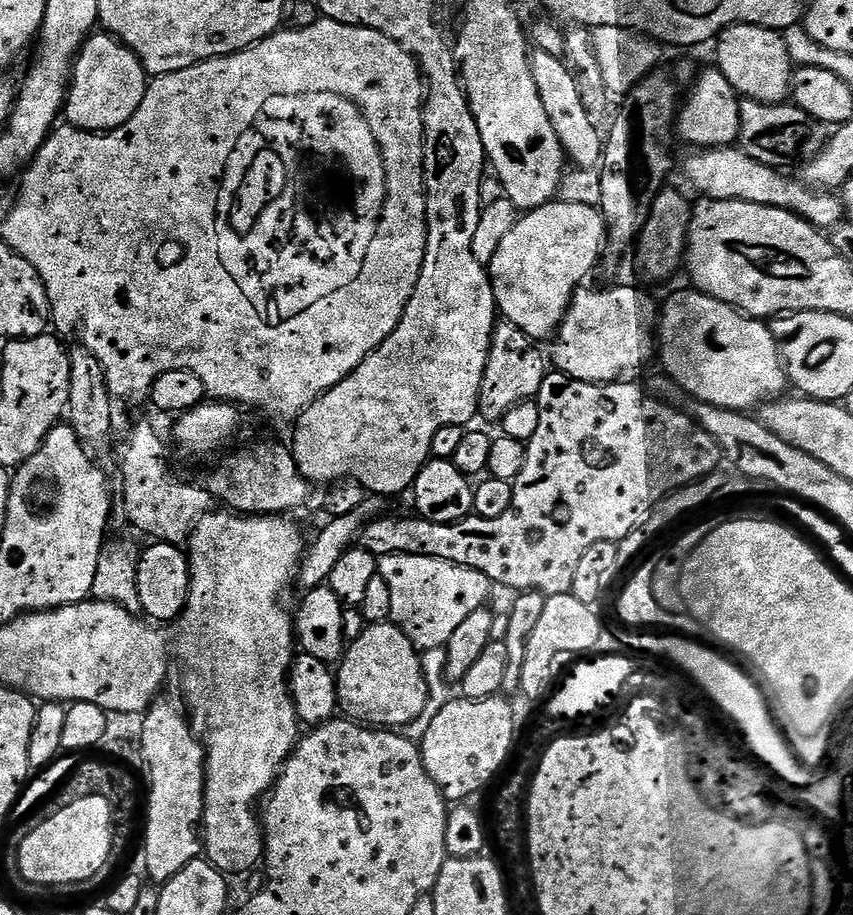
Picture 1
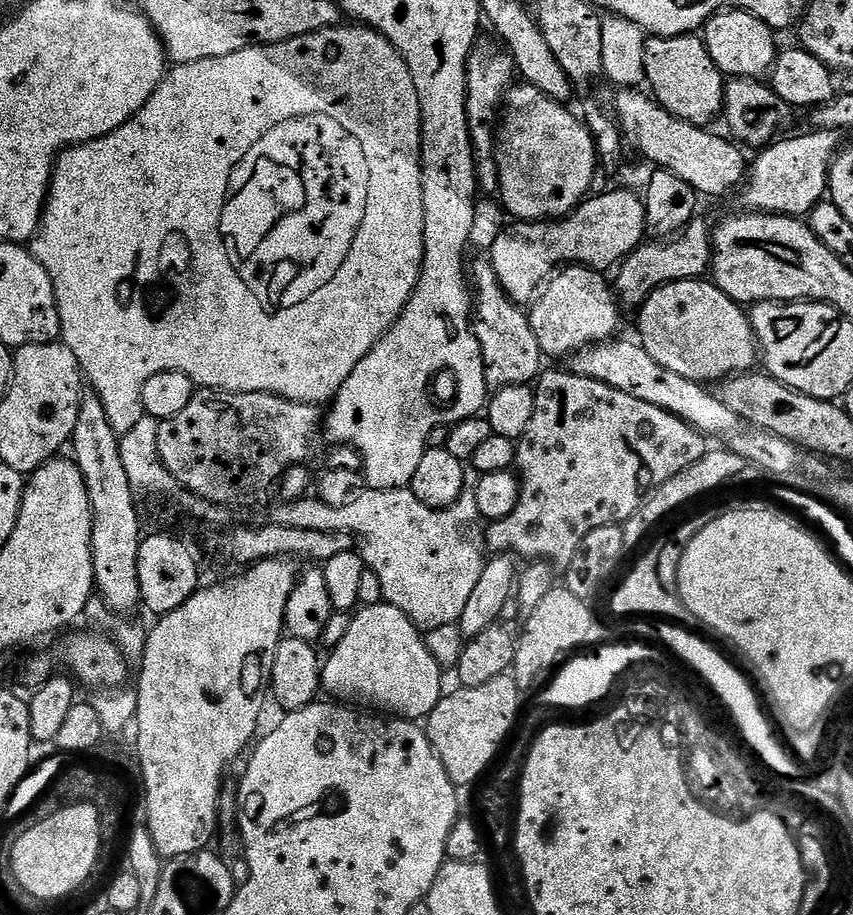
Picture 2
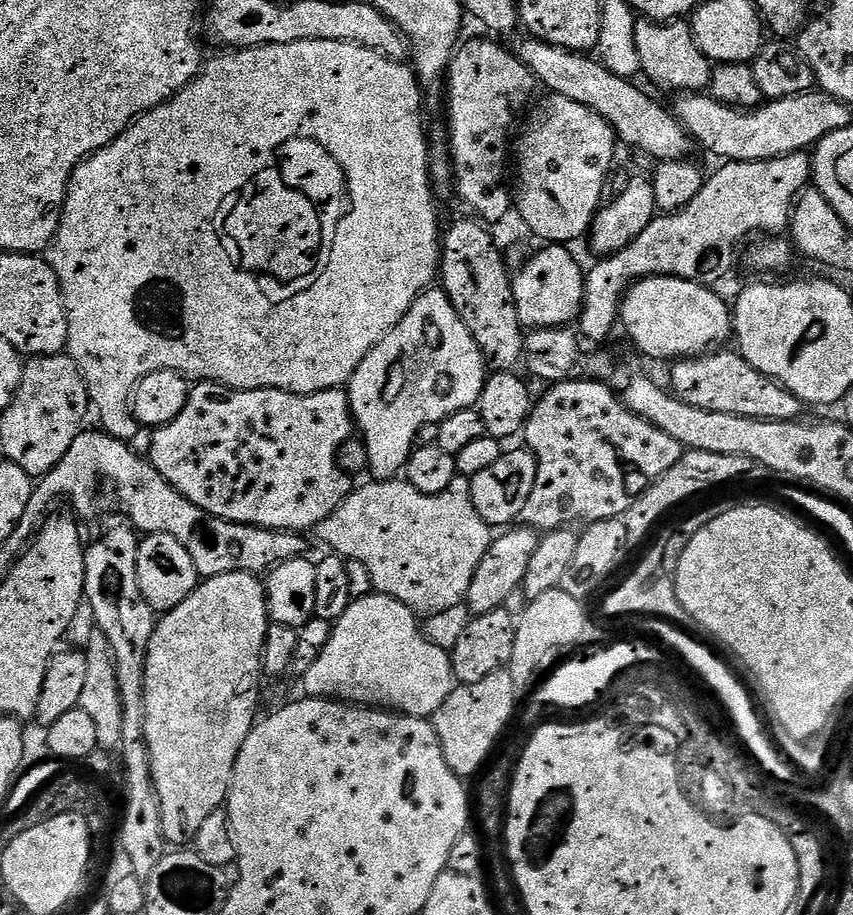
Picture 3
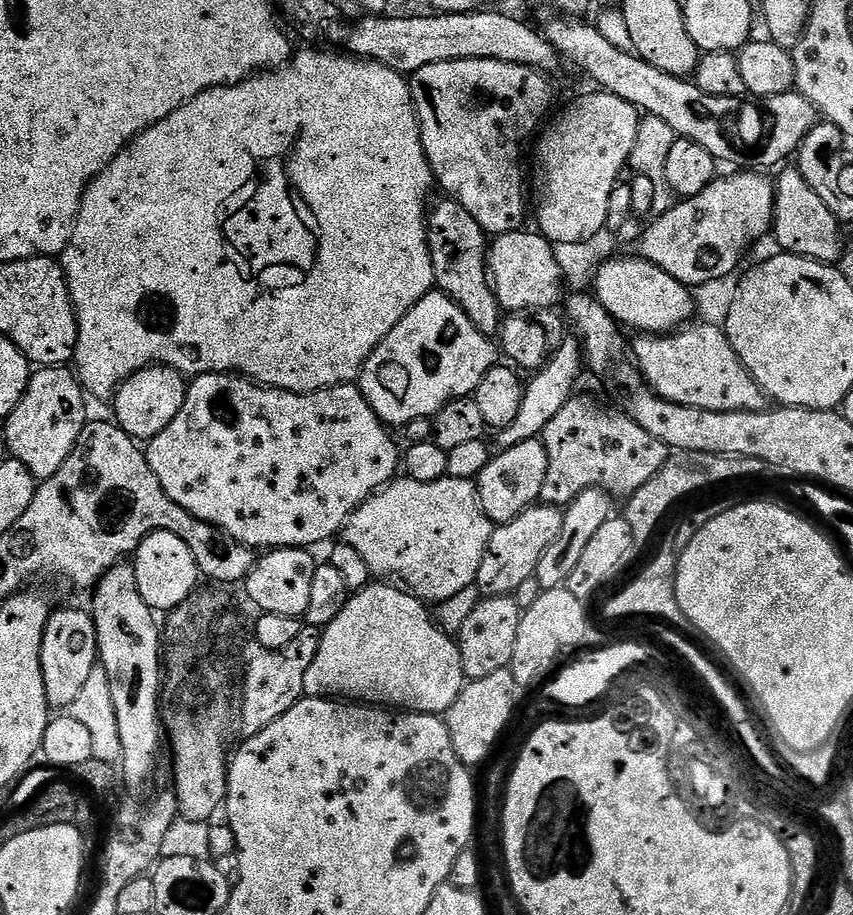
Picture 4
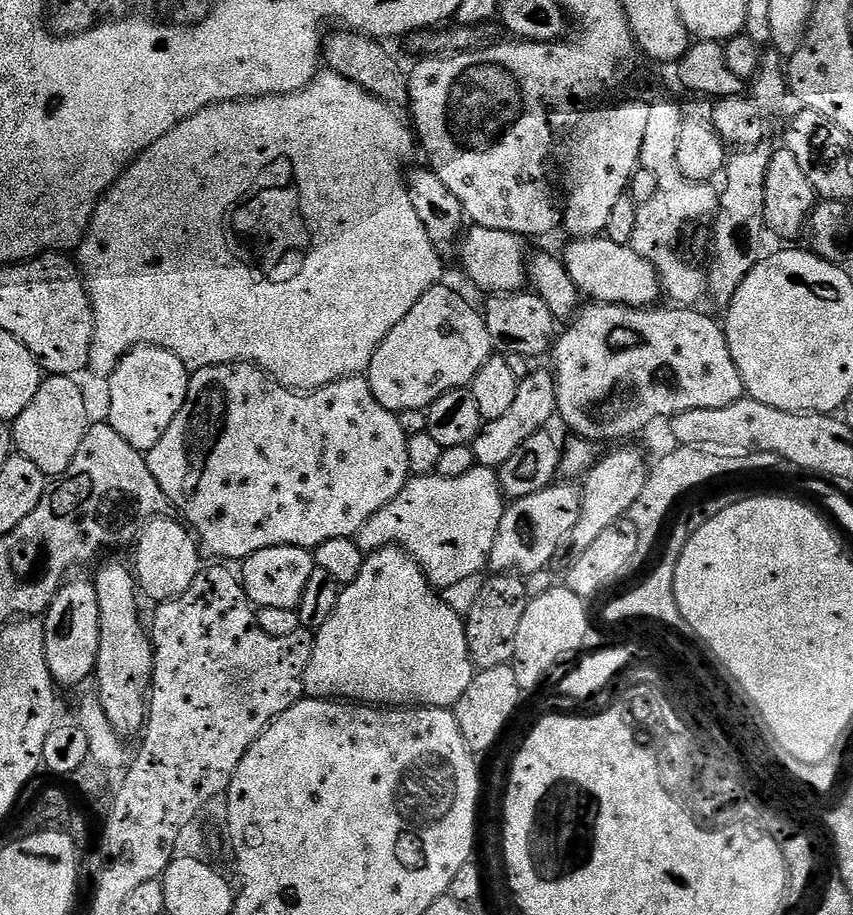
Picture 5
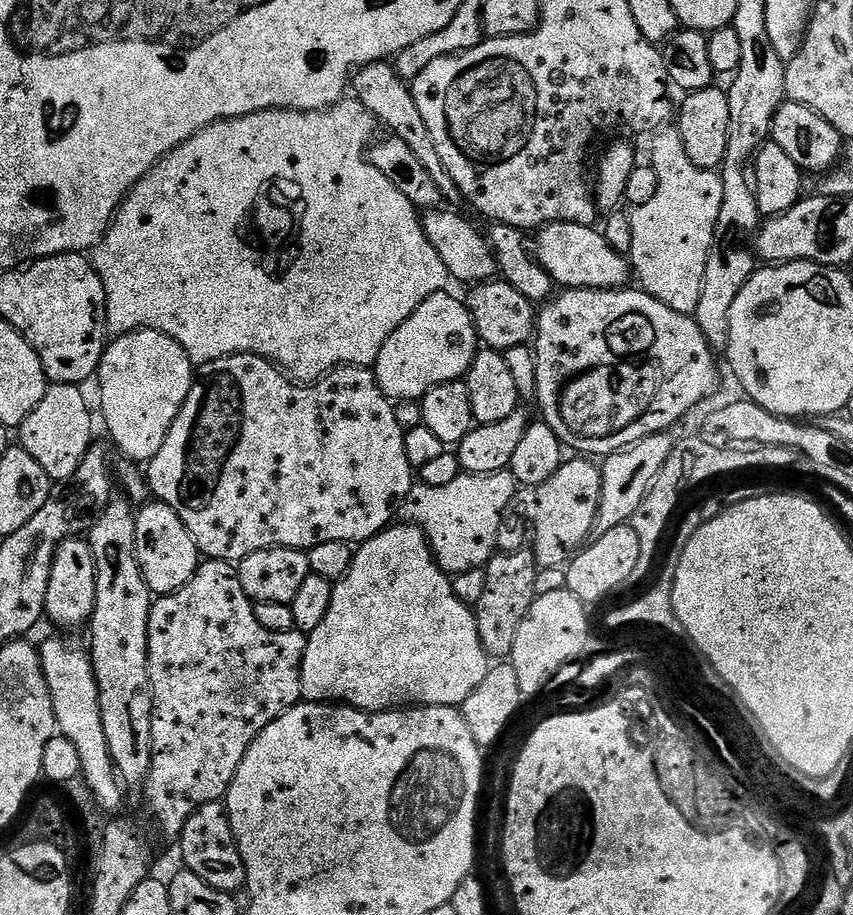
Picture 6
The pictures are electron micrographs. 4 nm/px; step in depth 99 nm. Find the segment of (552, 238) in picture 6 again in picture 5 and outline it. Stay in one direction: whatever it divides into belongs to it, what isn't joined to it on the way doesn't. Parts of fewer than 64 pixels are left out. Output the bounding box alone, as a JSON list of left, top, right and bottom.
[562,235,661,308]

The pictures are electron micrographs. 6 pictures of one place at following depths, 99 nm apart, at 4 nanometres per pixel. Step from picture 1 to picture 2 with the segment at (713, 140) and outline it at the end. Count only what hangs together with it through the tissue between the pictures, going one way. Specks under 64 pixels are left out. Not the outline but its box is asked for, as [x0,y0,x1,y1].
[644,35,726,126]

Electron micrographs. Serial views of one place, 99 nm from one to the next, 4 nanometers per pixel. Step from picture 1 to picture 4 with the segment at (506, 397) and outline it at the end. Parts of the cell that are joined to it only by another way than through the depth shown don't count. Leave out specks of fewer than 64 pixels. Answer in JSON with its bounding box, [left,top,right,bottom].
[428,198,502,338]

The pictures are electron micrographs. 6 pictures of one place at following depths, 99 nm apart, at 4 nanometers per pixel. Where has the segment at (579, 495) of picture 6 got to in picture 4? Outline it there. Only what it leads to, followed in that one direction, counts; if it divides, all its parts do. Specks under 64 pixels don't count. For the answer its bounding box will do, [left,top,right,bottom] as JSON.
[476,503,564,596]

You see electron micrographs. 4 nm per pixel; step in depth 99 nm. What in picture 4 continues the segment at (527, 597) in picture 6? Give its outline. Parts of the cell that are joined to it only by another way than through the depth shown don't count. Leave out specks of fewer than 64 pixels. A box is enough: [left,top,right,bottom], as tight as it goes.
[458,595,522,681]

